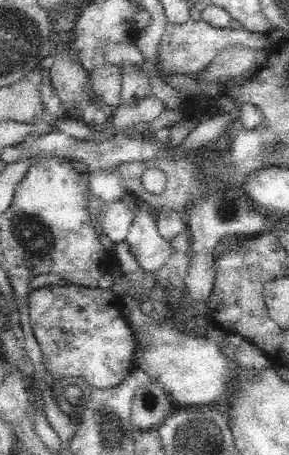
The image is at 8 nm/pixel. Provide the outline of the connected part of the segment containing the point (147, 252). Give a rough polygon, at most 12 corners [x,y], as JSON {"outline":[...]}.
{"outline":[[141,202],[124,240],[149,275],[174,248]]}

